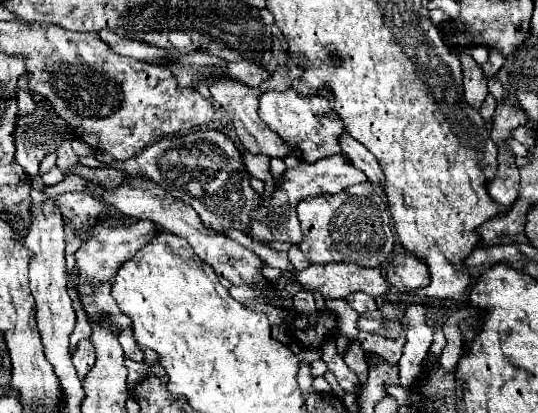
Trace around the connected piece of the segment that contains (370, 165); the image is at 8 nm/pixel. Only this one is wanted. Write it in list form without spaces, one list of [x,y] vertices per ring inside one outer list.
[[[344,131],[340,135],[340,147],[344,149],[346,157],[350,157],[350,161],[366,173],[368,181],[372,181],[378,187],[384,187],[384,185],[380,185],[380,181],[384,181],[384,173],[380,173],[380,165],[378,165],[376,157],[368,149],[364,149],[364,145],[360,145],[352,137],[348,137],[348,131]]]

